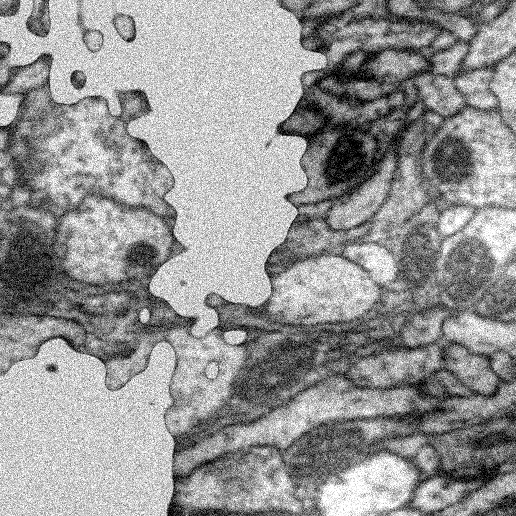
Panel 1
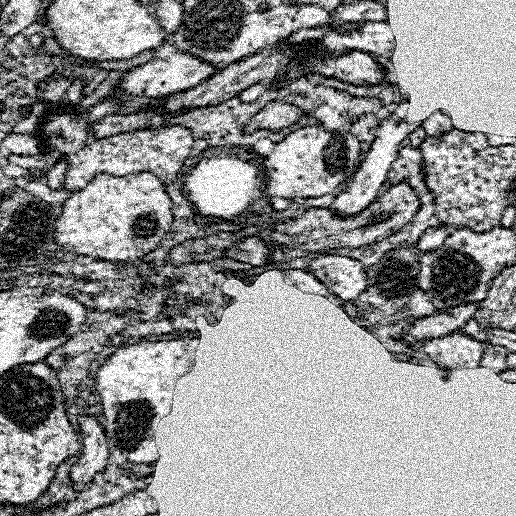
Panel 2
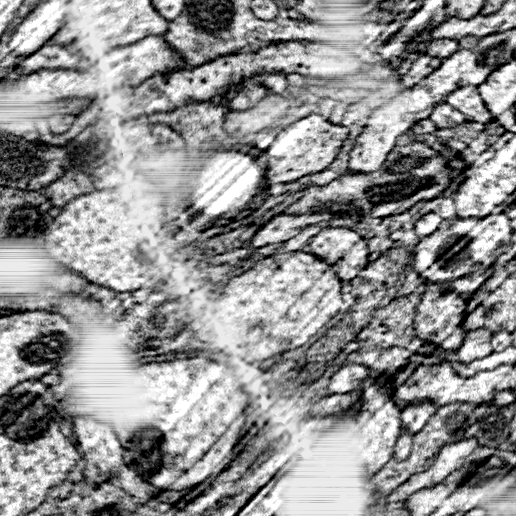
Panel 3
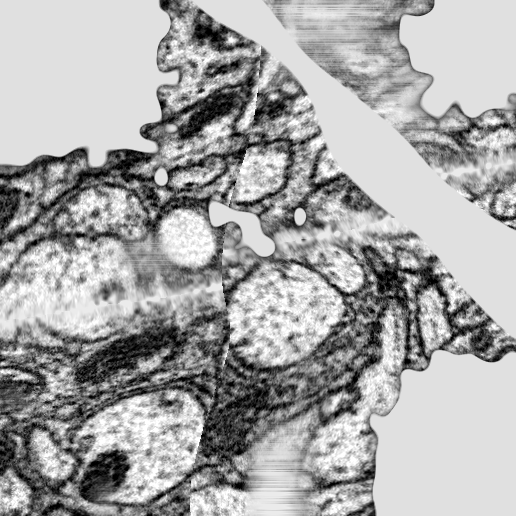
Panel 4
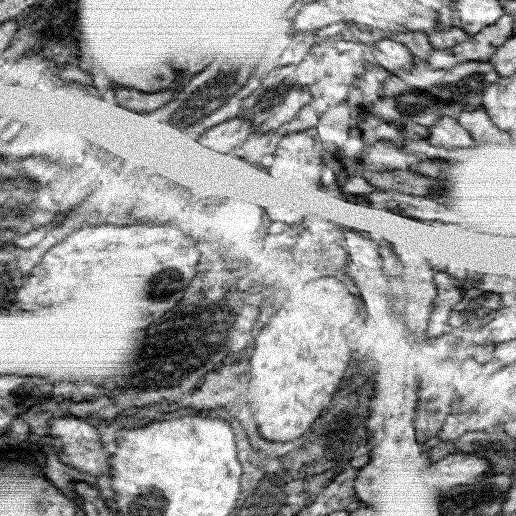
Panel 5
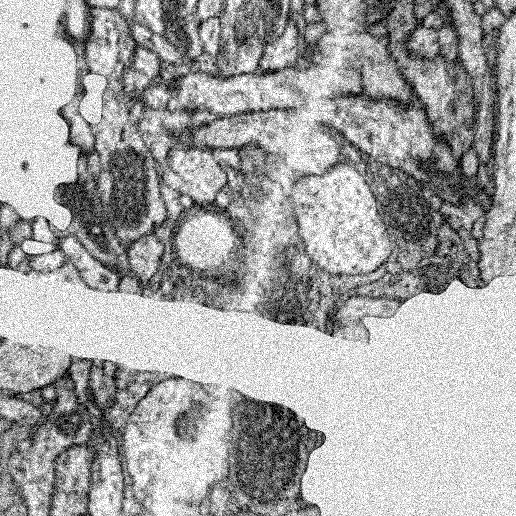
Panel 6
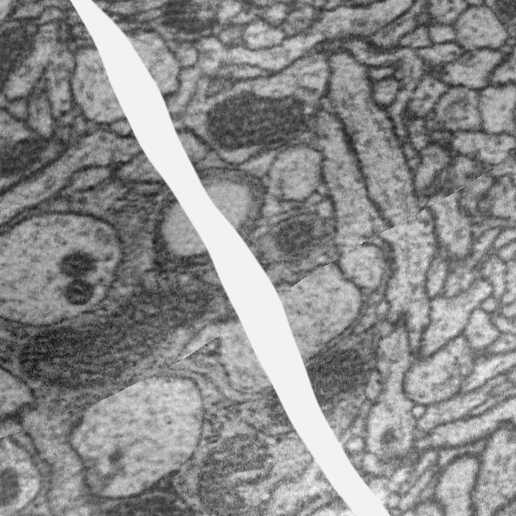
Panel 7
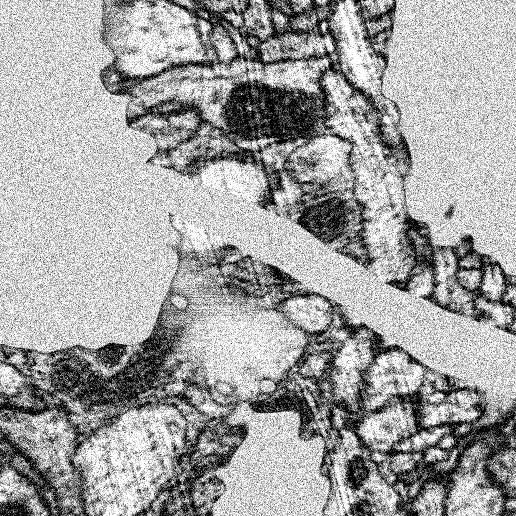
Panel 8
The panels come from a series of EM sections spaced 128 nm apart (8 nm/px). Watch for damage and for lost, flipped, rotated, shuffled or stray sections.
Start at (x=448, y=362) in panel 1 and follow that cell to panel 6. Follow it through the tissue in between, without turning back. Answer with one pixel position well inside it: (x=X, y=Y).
(x=291, y=87)

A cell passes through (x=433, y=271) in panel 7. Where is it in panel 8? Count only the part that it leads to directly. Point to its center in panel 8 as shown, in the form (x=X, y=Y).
(x=421, y=285)

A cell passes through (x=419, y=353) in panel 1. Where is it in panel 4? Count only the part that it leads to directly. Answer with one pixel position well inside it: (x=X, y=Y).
(x=339, y=401)

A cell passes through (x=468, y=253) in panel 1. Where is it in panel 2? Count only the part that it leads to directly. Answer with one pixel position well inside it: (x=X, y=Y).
(x=460, y=273)

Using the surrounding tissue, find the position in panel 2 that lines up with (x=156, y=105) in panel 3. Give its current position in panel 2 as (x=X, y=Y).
(x=153, y=115)

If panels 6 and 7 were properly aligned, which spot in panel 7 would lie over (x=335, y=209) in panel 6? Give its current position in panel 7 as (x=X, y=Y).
(x=317, y=299)

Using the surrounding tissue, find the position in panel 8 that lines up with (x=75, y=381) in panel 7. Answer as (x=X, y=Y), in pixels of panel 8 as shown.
(x=109, y=384)

